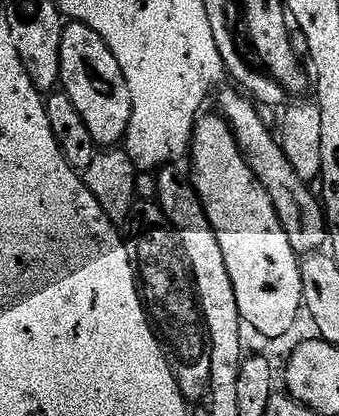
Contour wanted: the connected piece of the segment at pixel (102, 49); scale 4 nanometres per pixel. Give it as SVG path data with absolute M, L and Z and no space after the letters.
M70 21L62 29L59 86L67 96L71 96L71 104L75 104L79 116L83 116L98 147L113 148L124 139L133 115L131 92L127 88L123 68L119 68L119 60L115 60L111 48L103 36L95 32L95 28L87 28L87 24L82 22Z

